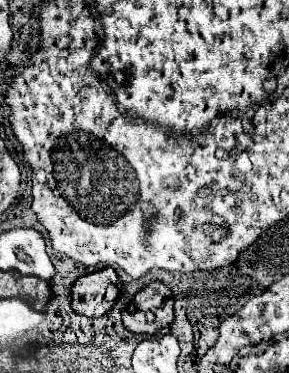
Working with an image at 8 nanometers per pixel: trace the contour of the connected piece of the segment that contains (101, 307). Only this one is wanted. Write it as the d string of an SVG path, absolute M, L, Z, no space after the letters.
M105 267L101 271L93 271L89 275L81 275L73 285L71 285L71 307L75 313L85 315L85 317L101 317L105 315L113 303L103 299L103 293L107 285L117 285L121 287L121 281L115 273L115 269Z

